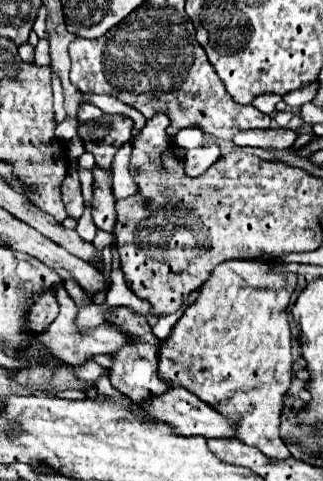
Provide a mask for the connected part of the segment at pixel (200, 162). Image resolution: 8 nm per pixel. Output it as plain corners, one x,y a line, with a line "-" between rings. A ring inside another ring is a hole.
204,135
204,147
198,147
198,149
192,149
188,151
188,159
186,159
186,175
190,177
196,177
200,175
202,171
206,171
216,159
220,157
220,149
218,145
214,145
208,135

